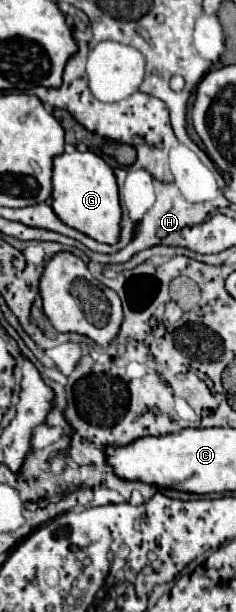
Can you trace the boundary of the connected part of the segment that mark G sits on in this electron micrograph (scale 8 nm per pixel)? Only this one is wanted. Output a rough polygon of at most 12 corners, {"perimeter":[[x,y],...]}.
{"perimeter":[[93,152],[53,160],[55,214],[97,242],[121,234],[111,166]]}

